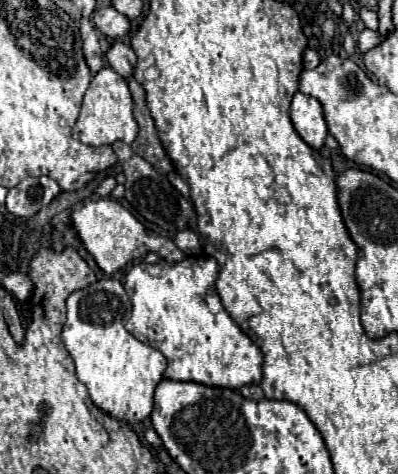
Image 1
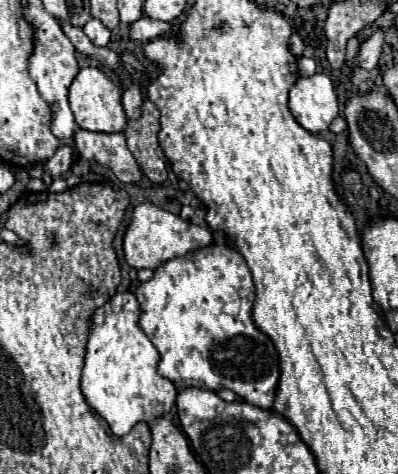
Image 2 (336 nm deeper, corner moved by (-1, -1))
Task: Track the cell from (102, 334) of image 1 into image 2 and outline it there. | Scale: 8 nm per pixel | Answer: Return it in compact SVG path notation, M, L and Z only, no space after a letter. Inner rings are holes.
M122 292L116 294L108 304L96 310L94 320L92 320L92 330L86 346L86 364L82 368L82 392L88 400L88 404L108 422L110 430L116 436L124 436L132 430L134 424L138 422L150 422L154 418L160 418L168 414L176 402L176 386L162 378L156 370L158 366L158 350L154 344L148 340L144 330L138 326L140 318L140 304L132 292Z

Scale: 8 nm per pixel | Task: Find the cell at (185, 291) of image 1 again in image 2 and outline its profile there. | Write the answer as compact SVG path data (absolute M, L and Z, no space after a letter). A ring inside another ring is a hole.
M210 244L168 260L148 282L136 282L134 294L142 306L140 328L160 354L160 376L172 380L178 390L182 384L214 392L228 388L258 408L274 408L280 380L278 352L252 320L254 282L238 252Z

